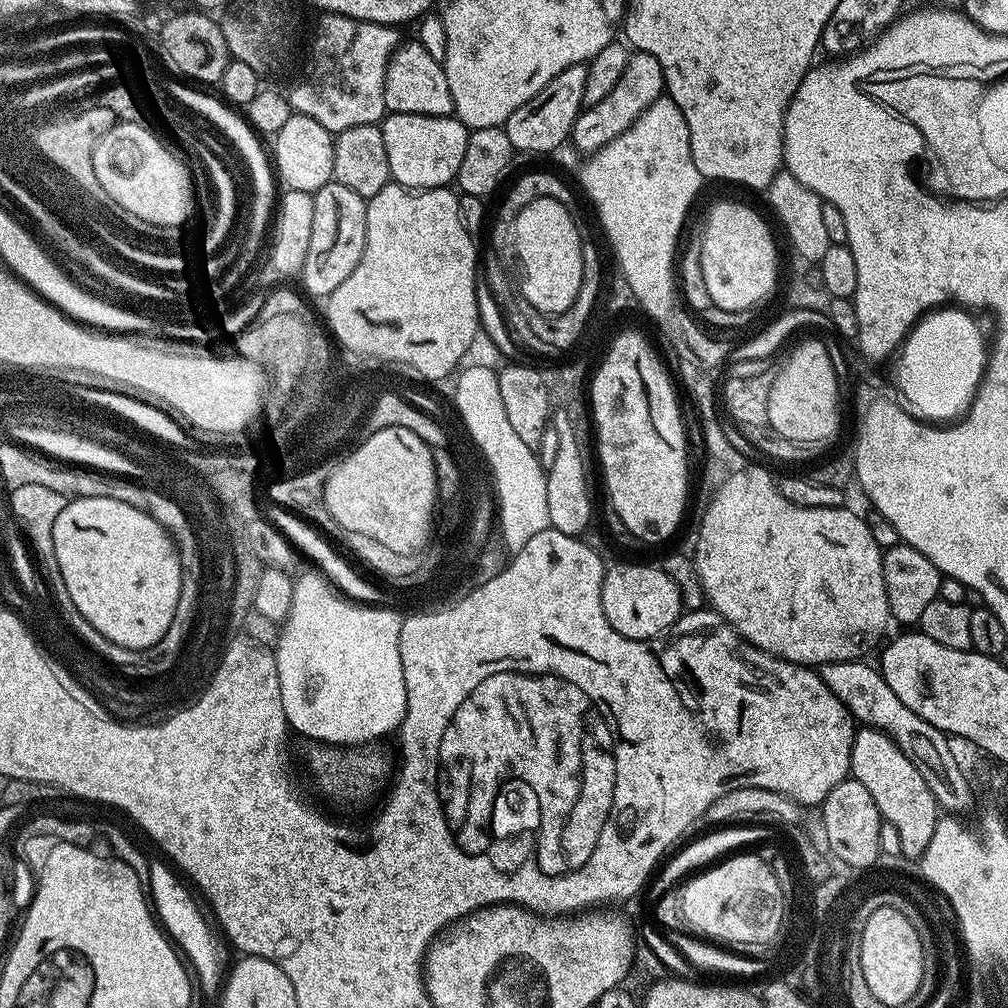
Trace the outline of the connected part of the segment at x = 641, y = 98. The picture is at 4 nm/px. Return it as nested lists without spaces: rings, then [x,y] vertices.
[[[633,51],[625,64],[625,69],[622,70],[621,77],[614,82],[614,88],[610,90],[610,94],[606,94],[606,98],[602,98],[602,102],[585,107],[581,111],[576,124],[572,127],[571,143],[576,143],[577,150],[584,152],[583,154],[596,152],[597,149],[609,144],[618,134],[626,131],[637,117],[654,103],[657,97],[665,95],[665,92],[664,75],[662,74],[662,66],[658,66],[658,58],[654,58],[654,54],[649,52]]]

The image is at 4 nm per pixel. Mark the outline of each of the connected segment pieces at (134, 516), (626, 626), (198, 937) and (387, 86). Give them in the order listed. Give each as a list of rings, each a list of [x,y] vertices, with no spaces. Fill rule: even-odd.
[[[84,500],[84,504],[72,504],[56,524],[56,552],[60,552],[64,580],[68,580],[70,602],[98,634],[130,649],[150,648],[162,639],[174,618],[180,588],[176,585],[176,556],[172,556],[168,540],[152,520],[140,516],[141,512],[112,504],[112,500]]]
[[[616,564],[613,568],[606,568],[603,569],[600,582],[600,601],[610,626],[614,626],[618,634],[631,640],[655,640],[663,636],[680,619],[680,591],[664,573],[663,567]]]
[[[151,861],[149,868],[148,894],[157,921],[169,939],[183,952],[193,973],[198,973],[197,985],[220,986],[222,974],[219,974],[218,952],[208,924],[191,894],[182,884],[183,879],[165,861],[162,862]]]
[[[412,38],[409,44],[401,43],[388,59],[384,74],[384,106],[388,112],[426,114],[427,116],[450,116],[452,95],[450,82],[446,82],[444,65],[430,54],[430,50]]]

